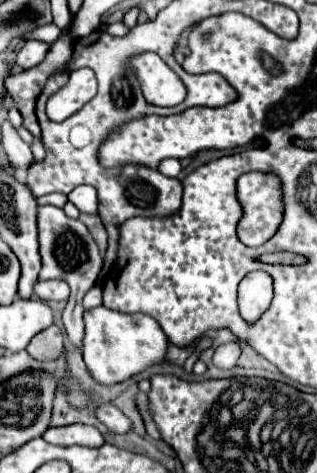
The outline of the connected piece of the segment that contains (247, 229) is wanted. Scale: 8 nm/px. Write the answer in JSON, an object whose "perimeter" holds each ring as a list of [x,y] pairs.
{"perimeter":[[[249,172],[237,180],[237,200],[243,208],[243,216],[237,226],[237,236],[245,246],[261,246],[265,244],[275,232],[283,216],[281,204],[281,184],[279,178],[273,174],[263,172]]]}

